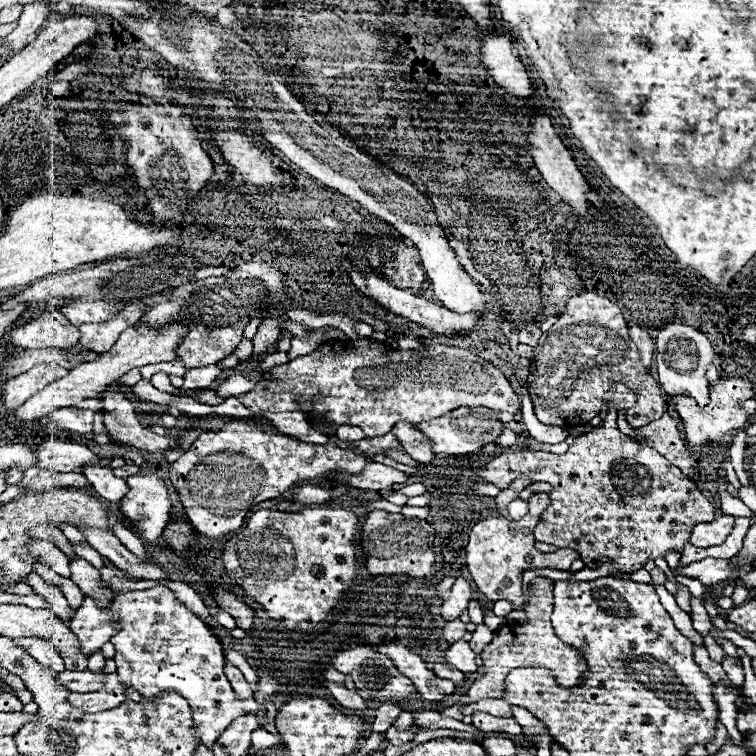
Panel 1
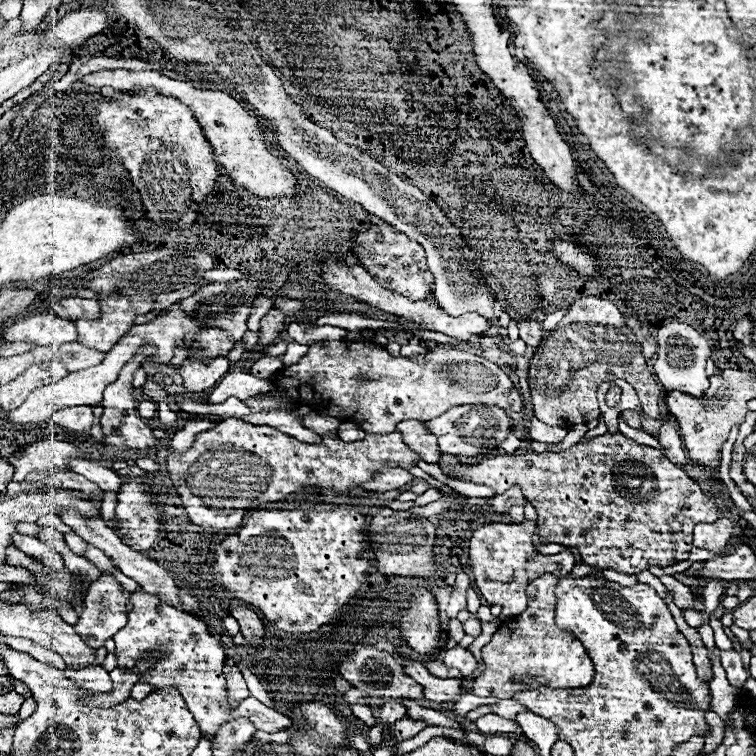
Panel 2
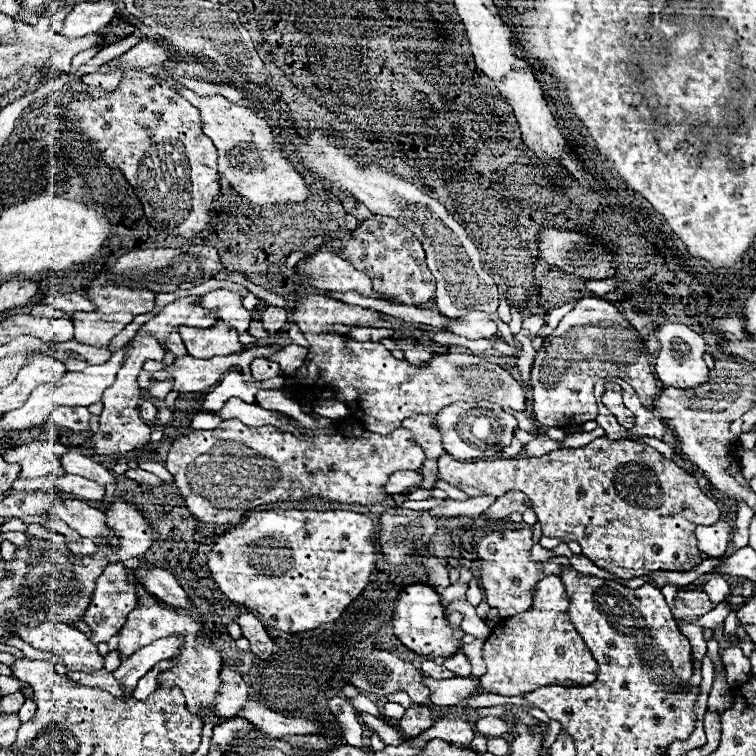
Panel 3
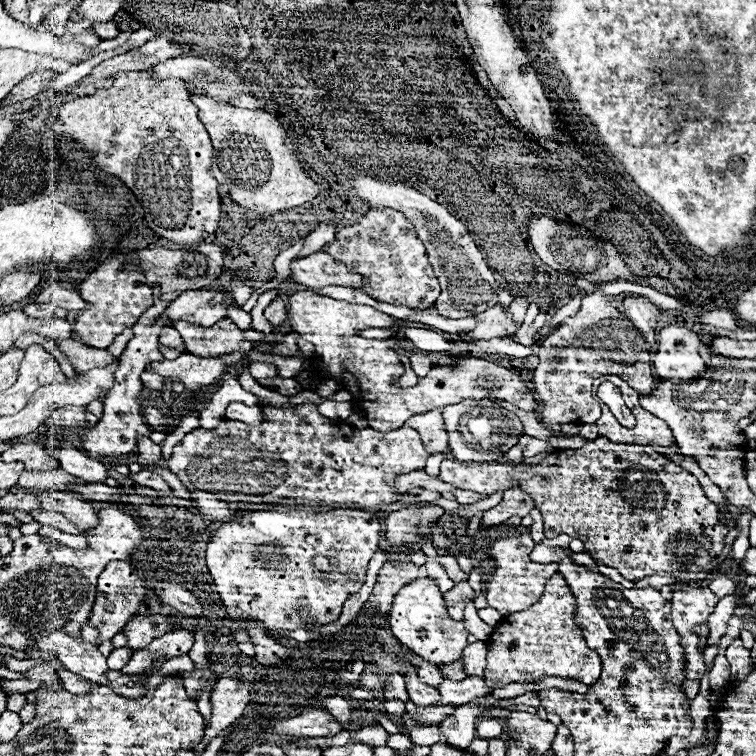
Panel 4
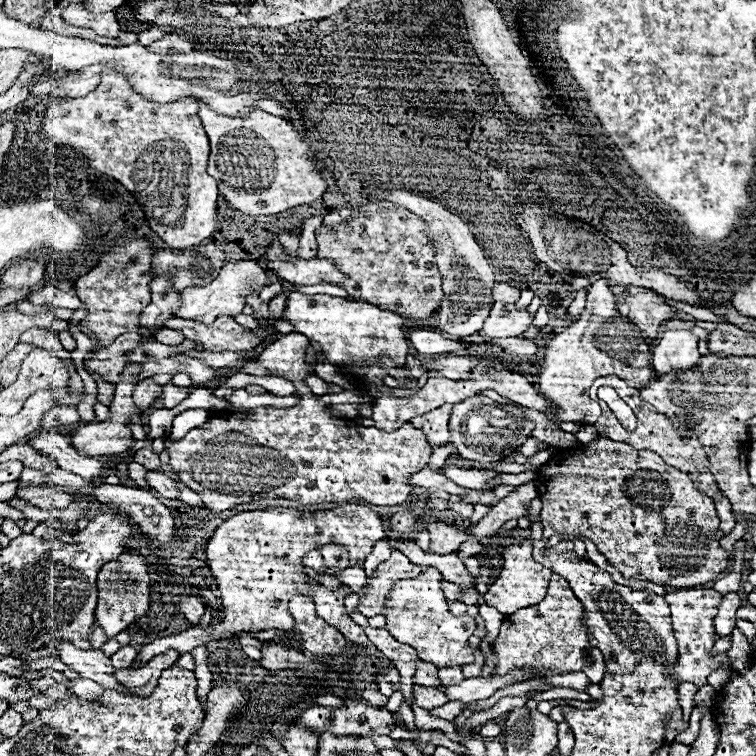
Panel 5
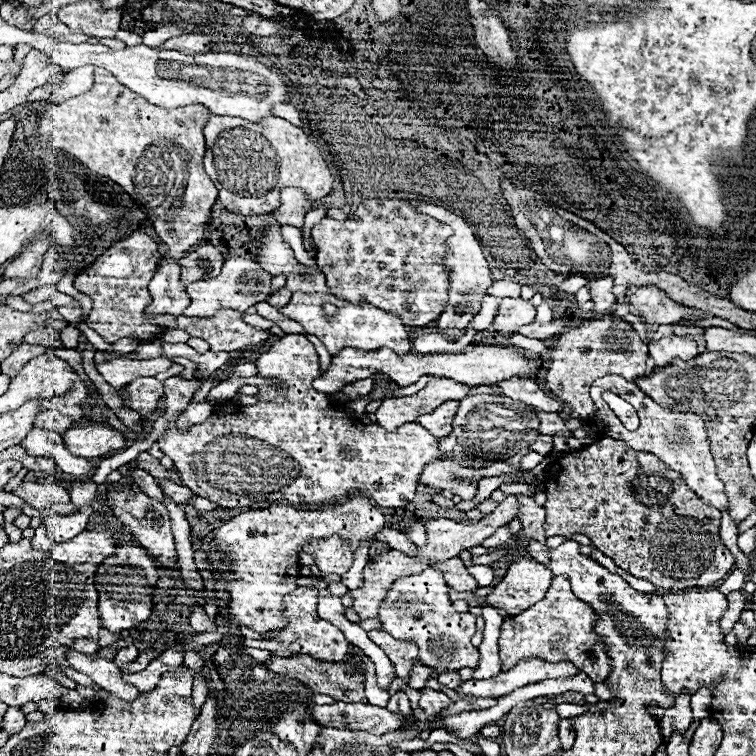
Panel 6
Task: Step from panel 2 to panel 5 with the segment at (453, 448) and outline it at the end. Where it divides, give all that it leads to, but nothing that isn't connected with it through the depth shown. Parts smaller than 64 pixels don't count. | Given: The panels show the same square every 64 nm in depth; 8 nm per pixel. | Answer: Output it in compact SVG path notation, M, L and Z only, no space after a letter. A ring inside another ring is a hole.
M472 396L464 402L458 402L450 416L450 434L452 442L458 448L458 454L466 460L476 462L500 462L512 452L516 452L534 430L534 422L524 418L524 408L514 404L498 404L486 396Z

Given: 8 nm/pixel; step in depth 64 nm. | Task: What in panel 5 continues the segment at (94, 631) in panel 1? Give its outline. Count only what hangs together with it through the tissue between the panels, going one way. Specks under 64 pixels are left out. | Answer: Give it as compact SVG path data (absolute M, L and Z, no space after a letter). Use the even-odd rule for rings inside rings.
M124 550L118 560L110 560L98 572L98 606L96 622L104 628L106 636L124 632L130 624L140 620L150 610L150 572L148 562L136 550Z

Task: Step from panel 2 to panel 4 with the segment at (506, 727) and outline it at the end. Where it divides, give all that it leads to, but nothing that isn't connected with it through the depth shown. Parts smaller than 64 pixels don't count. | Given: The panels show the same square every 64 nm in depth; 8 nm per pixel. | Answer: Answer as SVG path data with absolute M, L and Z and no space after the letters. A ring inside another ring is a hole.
M484 718L484 720L480 720L476 732L480 738L486 738L486 740L498 738L502 734L502 724L496 718Z

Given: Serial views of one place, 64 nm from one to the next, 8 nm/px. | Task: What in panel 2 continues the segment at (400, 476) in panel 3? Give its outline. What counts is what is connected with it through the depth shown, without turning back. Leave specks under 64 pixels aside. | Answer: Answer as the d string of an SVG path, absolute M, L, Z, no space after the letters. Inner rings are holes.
M382 468L378 478L364 484L364 488L372 492L388 492L388 490L400 490L402 486L408 486L414 482L414 476L404 468Z

